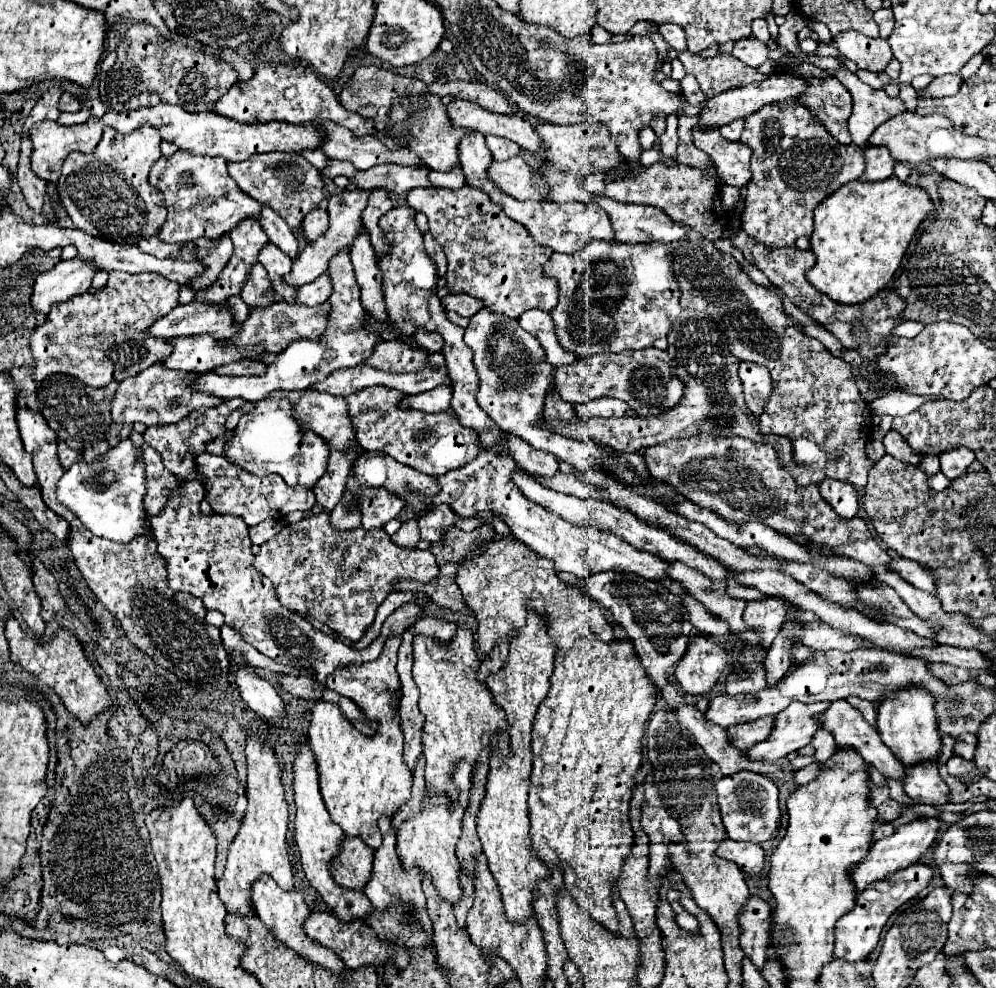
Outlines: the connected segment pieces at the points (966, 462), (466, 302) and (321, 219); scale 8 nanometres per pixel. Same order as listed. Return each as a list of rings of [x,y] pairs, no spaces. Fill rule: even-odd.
[[[955,448],[955,450],[949,450],[945,454],[939,456],[941,460],[941,472],[949,478],[949,480],[955,480],[959,476],[963,476],[967,472],[967,468],[977,460],[975,454],[967,448]]]
[[[447,294],[441,302],[443,302],[443,306],[447,310],[453,310],[459,316],[465,316],[465,318],[471,318],[483,306],[477,298],[467,296],[467,294],[457,294],[457,296],[455,294]]]
[[[313,208],[301,222],[301,236],[307,240],[307,242],[313,242],[317,240],[321,234],[325,234],[329,226],[329,220],[327,220],[327,210],[323,208]]]

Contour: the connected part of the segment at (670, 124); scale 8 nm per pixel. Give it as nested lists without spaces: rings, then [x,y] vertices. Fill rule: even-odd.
[[[671,114],[667,118],[667,128],[661,136],[661,152],[667,158],[675,158],[677,156],[677,144],[679,144],[679,136],[677,136],[677,116]]]

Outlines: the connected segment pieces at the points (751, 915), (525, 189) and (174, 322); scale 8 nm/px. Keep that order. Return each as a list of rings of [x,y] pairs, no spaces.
[[[751,896],[741,908],[741,928],[741,950],[761,972],[767,962],[765,950],[769,946],[771,932],[771,906],[765,900]]]
[[[519,156],[505,162],[491,162],[487,174],[499,190],[505,190],[505,194],[517,200],[547,200],[545,182],[533,174],[525,160]]]
[[[191,302],[179,304],[171,314],[159,318],[149,326],[149,334],[155,338],[173,338],[173,336],[203,336],[213,334],[215,338],[231,338],[237,334],[239,326],[233,324],[231,312],[219,312],[215,304]]]

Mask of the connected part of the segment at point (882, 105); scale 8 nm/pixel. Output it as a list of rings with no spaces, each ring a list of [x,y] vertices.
[[[811,56],[809,62],[813,62],[815,66],[819,66],[819,68],[823,68],[823,70],[831,72],[831,74],[849,90],[849,94],[853,96],[853,114],[851,114],[851,118],[849,118],[849,132],[851,132],[851,138],[853,138],[853,142],[855,142],[857,146],[865,148],[865,146],[869,144],[869,138],[871,138],[873,130],[877,130],[877,126],[881,126],[883,122],[887,122],[887,120],[893,118],[895,114],[899,114],[899,112],[905,110],[905,104],[903,104],[903,100],[901,100],[899,96],[897,96],[897,98],[891,98],[891,96],[887,96],[883,90],[875,90],[875,88],[863,84],[853,72],[849,72],[849,70],[841,64],[841,60],[837,60],[837,58]]]

